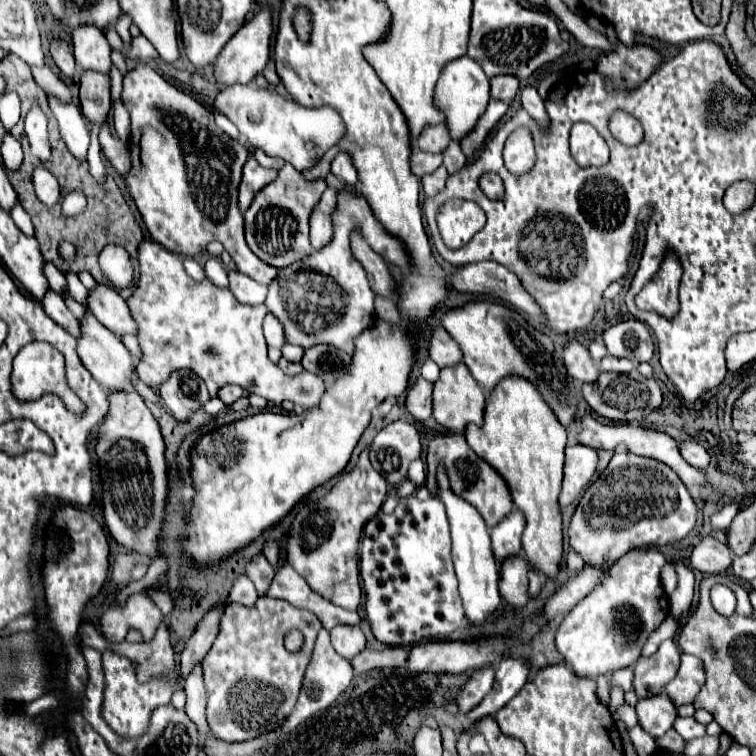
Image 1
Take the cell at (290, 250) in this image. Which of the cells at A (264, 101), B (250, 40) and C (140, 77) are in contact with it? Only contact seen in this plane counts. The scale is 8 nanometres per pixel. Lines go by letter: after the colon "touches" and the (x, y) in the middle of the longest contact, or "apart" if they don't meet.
A: touches (293, 166)
B: apart
C: touches (251, 249)

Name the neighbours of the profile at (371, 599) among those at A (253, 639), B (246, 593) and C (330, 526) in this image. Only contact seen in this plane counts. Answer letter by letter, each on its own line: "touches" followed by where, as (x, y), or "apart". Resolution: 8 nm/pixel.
A: apart
B: apart
C: touches (358, 557)

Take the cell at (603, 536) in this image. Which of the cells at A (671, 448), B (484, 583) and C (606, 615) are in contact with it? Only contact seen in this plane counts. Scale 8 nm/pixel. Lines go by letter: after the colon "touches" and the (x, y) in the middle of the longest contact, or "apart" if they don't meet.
A: touches (657, 460)
B: apart
C: touches (630, 550)

